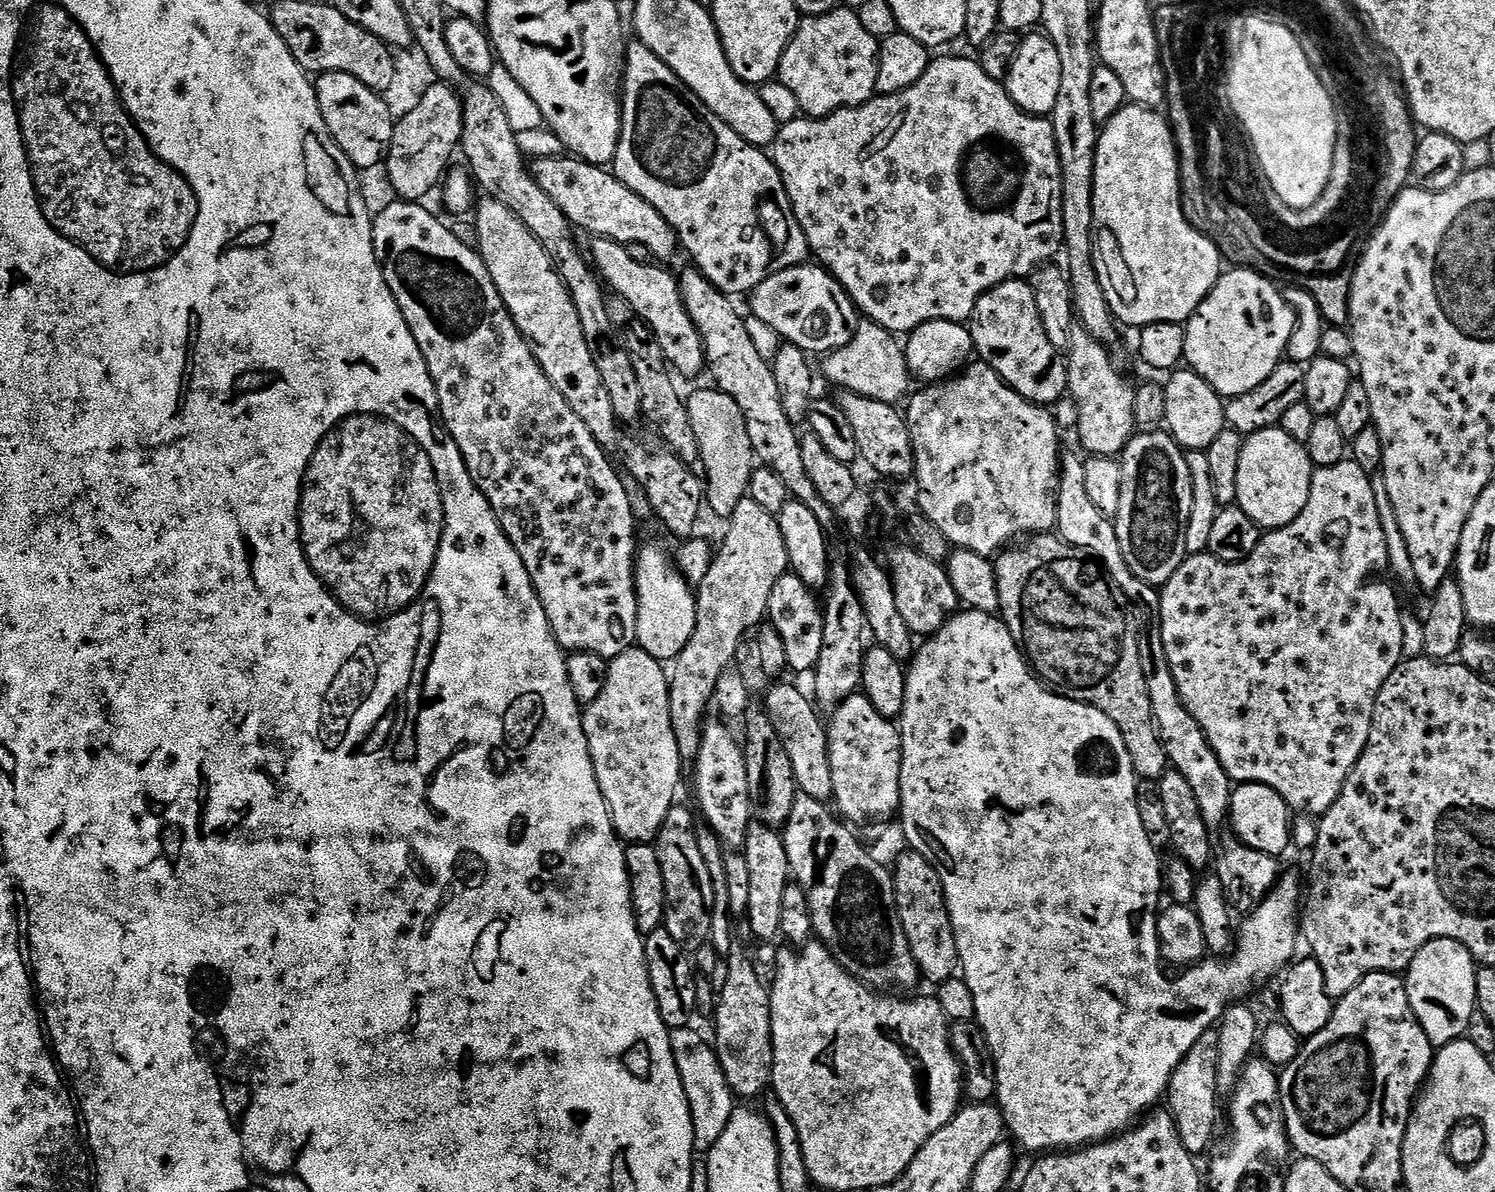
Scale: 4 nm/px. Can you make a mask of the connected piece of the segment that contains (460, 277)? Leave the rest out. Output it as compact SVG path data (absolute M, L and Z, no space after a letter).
M395 202L396 204L388 204L385 206L384 209L381 210L379 213L378 211L375 213L373 222L372 222L372 238L376 242L377 249L384 250L384 248L388 248L388 257L383 257L382 260L382 267L384 269L384 277L386 278L386 282L390 286L390 290L394 294L394 298L398 302L398 306L402 310L402 314L406 318L406 322L410 326L410 330L414 334L414 338L418 342L418 346L422 350L422 354L424 355L424 361L426 362L426 366L430 370L430 374L432 375L432 380L436 384L436 402L440 405L440 419L444 421L444 427L448 429L448 433L454 438L454 442L458 446L458 450L462 454L462 458L466 462L466 466L468 467L468 473L470 474L470 478L477 486L480 487L480 492L485 498L488 499L490 502L490 506L494 510L494 514L496 515L496 521L502 526L502 530L506 535L508 535L508 541L513 544L516 549L518 550L518 554L522 558L522 562L526 566L526 570L530 574L530 578L532 579L532 584L536 587L536 593L538 594L538 598L542 602L542 606L546 610L546 618L550 622L550 626L552 627L552 632L556 636L556 640L560 643L560 647L564 649L565 653L573 654L573 653L588 653L590 655L600 656L601 659L610 662L614 657L618 654L622 654L626 650L630 650L636 643L636 631L638 630L638 620L639 620L639 594L636 592L636 562L637 562L637 555L638 555L638 543L636 544L636 516L632 513L632 500L628 497L628 492L624 489L624 484L620 481L620 476L616 473L616 468L614 465L608 461L610 458L609 453L601 448L599 442L597 442L594 438L594 434L590 432L586 428L584 422L582 422L581 418L578 418L578 415L574 414L574 410L570 408L570 406L566 402L566 398L562 396L558 392L558 390L551 384L550 378L546 378L546 374L542 370L542 366L536 359L534 358L534 354L532 353L532 345L525 340L524 336L518 330L518 326L512 321L512 316L508 312L508 307L502 302L502 298L498 294L498 290L494 286L494 282L490 278L490 274L486 270L486 266L484 265L484 260L480 256L479 251L475 247L472 248L468 244L463 244L462 241L459 240L458 237L455 236L454 233L451 232L450 229L447 228L446 225L443 224L442 221L439 220L438 217L435 216L432 212L427 212L426 209L423 207L425 206L423 203L420 202Z

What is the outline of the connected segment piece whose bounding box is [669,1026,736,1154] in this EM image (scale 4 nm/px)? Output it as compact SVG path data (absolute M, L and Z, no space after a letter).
M690 1026L673 1029L669 1036L675 1065L678 1066L679 1077L682 1078L684 1092L688 1096L688 1109L694 1126L695 1153L706 1154L729 1124L736 1109L736 1100L726 1082L715 1047L709 1041L707 1043L703 1036Z

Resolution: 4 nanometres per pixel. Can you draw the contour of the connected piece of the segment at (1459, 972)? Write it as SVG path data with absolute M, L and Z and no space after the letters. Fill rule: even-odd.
M1432 940L1412 960L1406 970L1412 1012L1434 1046L1452 1046L1465 1035L1477 1015L1476 974L1478 965L1470 950L1456 940Z

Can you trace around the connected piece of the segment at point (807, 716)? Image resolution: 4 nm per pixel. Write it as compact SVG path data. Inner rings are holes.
M773 683L766 693L768 699L766 713L779 714L781 716L784 716L784 713L786 713L788 722L790 720L798 720L794 730L786 732L781 739L782 746L786 754L789 755L790 762L793 763L793 773L796 775L797 789L801 793L825 792L825 794L828 794L832 790L832 767L828 761L828 733L826 731L826 724L825 721L820 721L821 713L818 711L817 705L809 697L809 701L804 696L798 697L799 694L799 690L790 684Z

